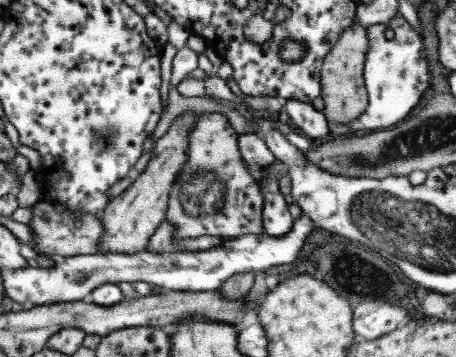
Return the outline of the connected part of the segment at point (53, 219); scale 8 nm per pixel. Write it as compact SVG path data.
M37 201L33 204L33 212L27 223L31 229L31 241L39 255L61 255L61 257L93 255L99 248L99 236L103 234L103 227L95 215L91 213L69 213L61 205L47 201Z

